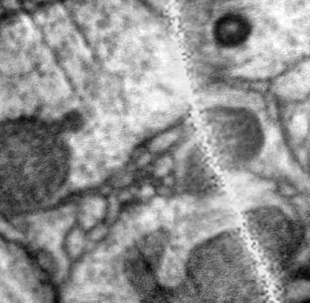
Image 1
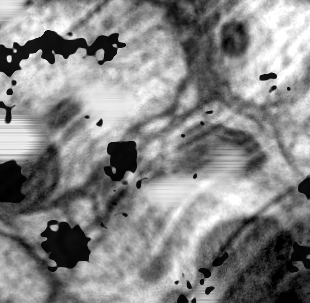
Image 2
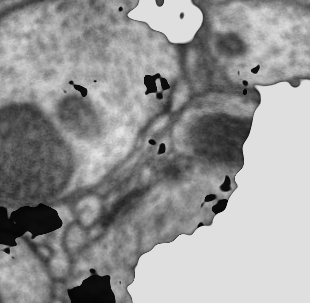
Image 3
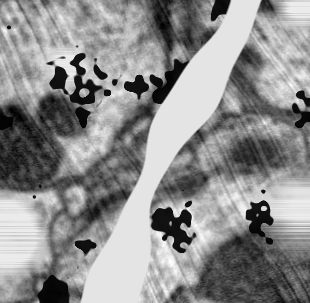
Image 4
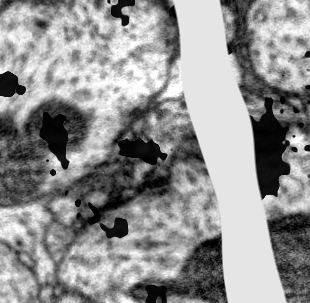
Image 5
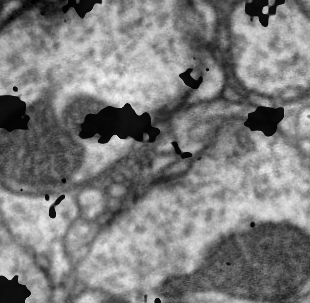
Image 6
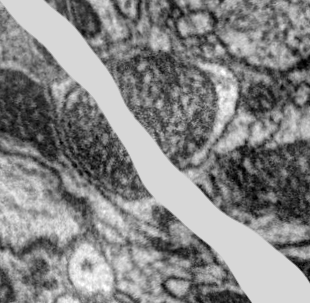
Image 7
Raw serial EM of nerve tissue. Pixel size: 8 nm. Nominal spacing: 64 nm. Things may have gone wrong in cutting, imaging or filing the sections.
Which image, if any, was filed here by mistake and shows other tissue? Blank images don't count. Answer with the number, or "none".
7

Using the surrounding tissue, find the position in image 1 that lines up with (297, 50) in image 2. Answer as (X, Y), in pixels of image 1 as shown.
(304, 35)

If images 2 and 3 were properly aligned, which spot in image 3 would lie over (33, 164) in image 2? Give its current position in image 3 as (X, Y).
(41, 158)

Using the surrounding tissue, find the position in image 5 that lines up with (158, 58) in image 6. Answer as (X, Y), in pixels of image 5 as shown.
(137, 65)

